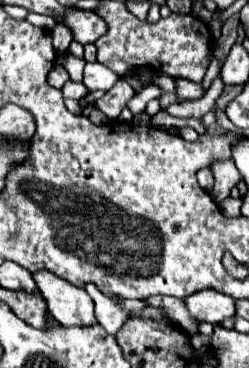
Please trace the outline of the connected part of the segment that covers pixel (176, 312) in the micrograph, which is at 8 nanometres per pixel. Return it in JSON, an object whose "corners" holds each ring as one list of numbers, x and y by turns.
{"corners":[[152,295,152,297,144,299,144,303,164,307,170,313,170,317,174,317,174,321,178,321,190,335,198,333,198,321,188,315,186,305,182,303,182,299,178,299,178,297,166,297,166,295]]}

